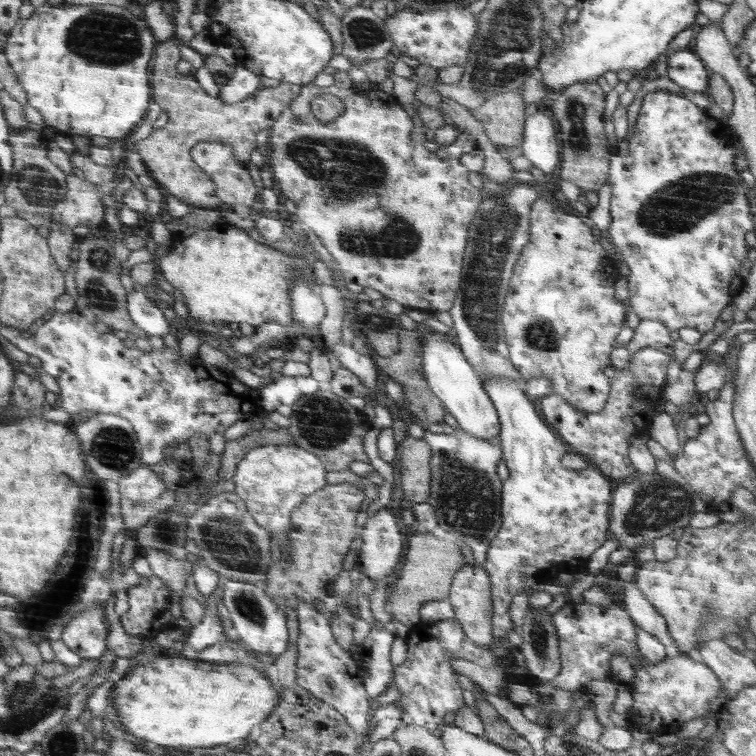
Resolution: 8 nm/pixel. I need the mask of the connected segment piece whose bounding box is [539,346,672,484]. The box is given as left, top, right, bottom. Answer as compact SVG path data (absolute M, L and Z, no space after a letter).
M646 346L636 352L636 354L630 356L630 363L623 370L618 370L612 366L604 369L606 378L610 378L610 394L609 401L606 402L606 406L601 412L582 412L572 407L566 399L562 399L562 395L554 395L553 393L539 399L540 408L546 422L558 430L558 434L561 435L562 440L566 442L573 452L585 456L590 462L590 466L602 470L602 474L606 475L606 478L611 478L615 484L625 481L628 477L632 477L637 473L634 465L629 459L629 448L634 438L649 432L652 426L652 420L654 420L655 414L658 413L656 408L656 398L664 398L664 391L668 384L668 372L672 357L665 354L664 351L656 348L650 348Z

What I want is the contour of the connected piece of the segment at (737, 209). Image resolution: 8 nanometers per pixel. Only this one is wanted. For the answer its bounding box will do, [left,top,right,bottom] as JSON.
[607,90,754,334]

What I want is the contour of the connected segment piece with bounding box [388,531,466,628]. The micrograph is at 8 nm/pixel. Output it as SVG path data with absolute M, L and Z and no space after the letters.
M415 532L408 539L410 546L406 551L406 560L398 581L393 584L392 595L388 599L388 606L392 610L393 619L399 620L407 628L421 622L419 608L425 603L434 600L443 600L449 596L453 578L461 570L464 556L460 545L454 538L437 539L432 533Z

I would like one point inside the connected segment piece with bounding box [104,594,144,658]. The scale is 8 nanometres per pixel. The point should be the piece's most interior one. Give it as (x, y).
(125, 646)

